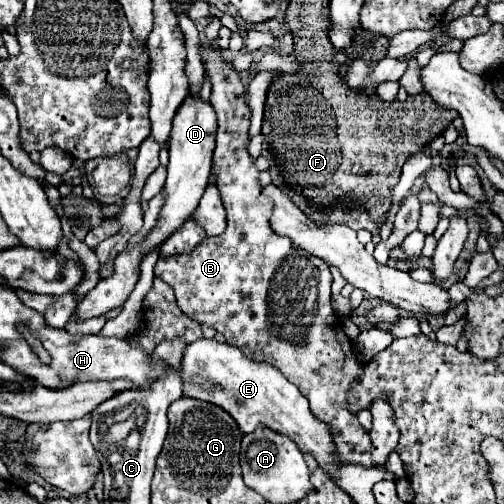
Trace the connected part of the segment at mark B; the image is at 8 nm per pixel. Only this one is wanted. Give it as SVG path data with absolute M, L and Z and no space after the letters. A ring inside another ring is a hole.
M200 43L200 57L202 57L202 63L204 63L204 71L206 71L206 75L208 75L208 79L210 79L210 83L212 83L210 105L214 107L214 111L216 111L216 115L218 115L218 135L216 135L216 151L214 151L214 161L212 161L212 165L214 165L214 175L216 175L216 186L220 195L222 195L224 207L226 207L226 211L228 211L228 227L226 227L226 231L224 231L222 235L218 235L218 237L206 237L206 239L204 239L194 251L190 251L190 253L180 253L180 255L174 255L174 257L160 257L158 263L156 263L156 267L154 267L154 275L160 277L160 279L164 279L164 281L174 289L174 293L176 293L176 303L178 303L178 307L182 309L182 313L186 313L188 317L192 317L194 321L198 321L198 323L202 323L202 325L214 327L218 333L222 333L222 335L226 337L228 345L236 345L236 349L240 349L248 359L276 365L276 369L280 369L280 373L284 373L284 377L286 377L290 383L294 383L294 385L300 389L300 393L310 401L312 413L314 413L320 421L324 421L326 425L330 425L334 443L336 443L336 447L338 447L338 457L340 457L344 463L358 463L358 465L364 465L364 467L372 467L372 459L370 459L372 443L370 443L370 437L368 437L368 433L362 429L362 425L358 423L356 415L352 415L352 413L348 411L348 403L346 403L346 393L350 391L350 383L356 381L356 379L360 377L360 373L362 373L362 363L360 363L358 357L354 355L352 343L350 343L350 339L348 339L348 337L344 335L344 331L342 331L342 323L340 323L340 321L336 319L336 315L334 315L334 309L332 309L332 303L330 303L330 283L332 283L330 269L328 269L328 265L326 265L324 261L320 261L320 259L318 259L316 255L312 255L312 253L304 253L304 251L300 249L300 255L298 255L298 253L294 251L292 241L290 241L288 237L280 237L280 235L276 235L276 233L272 231L272 227L270 227L270 215L272 215L274 205L272 205L272 199L270 199L268 195L262 193L264 187L260 185L260 179L258 179L260 171L256 169L256 159L250 157L250 153L248 153L248 149L246 149L248 143L250 143L250 137L248 137L250 109L248 109L248 105L246 105L244 83L242 83L242 79L240 79L240 73L220 55L218 49L210 47L210 43Z

